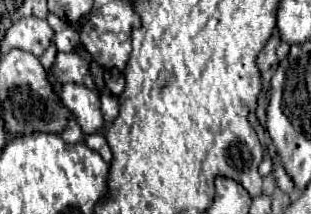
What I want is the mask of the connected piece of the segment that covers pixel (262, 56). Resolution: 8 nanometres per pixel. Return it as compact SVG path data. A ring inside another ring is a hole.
M274 34L274 36L266 42L266 46L260 50L260 54L258 54L256 66L260 68L260 72L266 72L266 70L270 70L272 66L276 66L276 64L278 64L276 48L278 48L278 36Z

